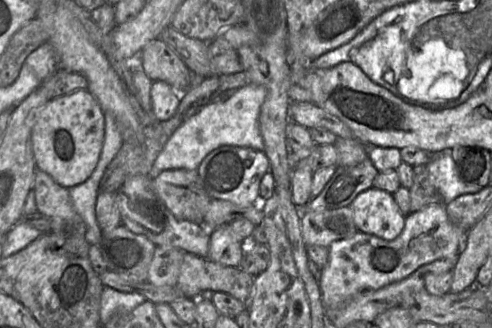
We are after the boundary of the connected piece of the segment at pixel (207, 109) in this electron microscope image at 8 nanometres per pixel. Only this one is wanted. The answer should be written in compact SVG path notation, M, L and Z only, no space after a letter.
M248 84L237 89L226 101L204 105L170 136L153 164L152 174L172 169L197 170L203 159L221 146L249 147L265 151L259 128L259 114L266 95L264 86Z

